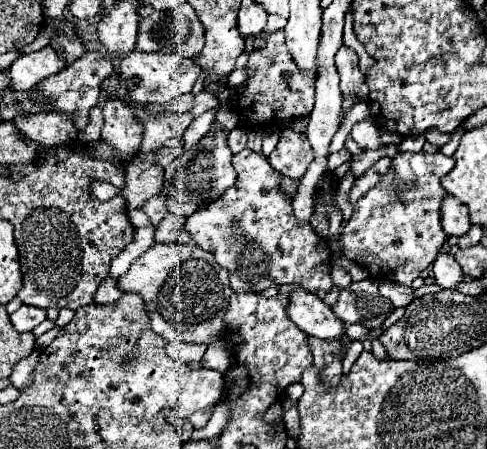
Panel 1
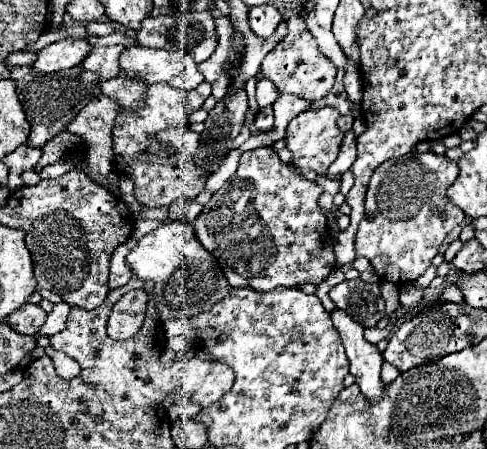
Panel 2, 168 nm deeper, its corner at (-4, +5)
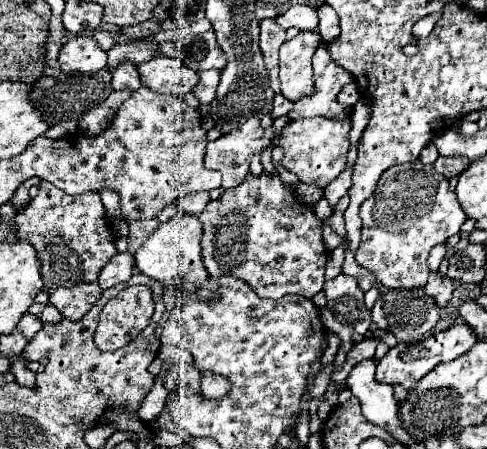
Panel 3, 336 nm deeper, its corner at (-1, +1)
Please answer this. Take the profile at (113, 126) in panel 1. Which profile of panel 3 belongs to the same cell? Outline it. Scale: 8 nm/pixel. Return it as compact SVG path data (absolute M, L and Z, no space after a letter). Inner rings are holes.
M119 64L117 68L111 68L109 70L113 80L111 80L111 86L113 90L139 90L141 88L141 80L139 80L139 72L137 72L137 66L135 64Z

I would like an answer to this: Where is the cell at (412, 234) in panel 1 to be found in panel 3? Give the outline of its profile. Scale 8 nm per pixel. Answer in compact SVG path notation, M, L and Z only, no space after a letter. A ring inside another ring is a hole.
M409 162L401 166L391 166L383 172L377 182L375 194L361 204L361 220L363 220L363 236L361 246L357 250L355 260L371 270L375 278L385 288L419 288L427 284L429 276L429 252L435 244L445 242L449 236L461 230L461 224L467 220L455 192L449 190L449 182L441 176L433 166L423 162Z

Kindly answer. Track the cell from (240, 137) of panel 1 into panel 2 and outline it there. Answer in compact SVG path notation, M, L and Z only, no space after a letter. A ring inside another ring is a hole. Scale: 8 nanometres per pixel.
M266 106L266 108L262 108L262 110L258 112L255 125L260 132L264 132L270 130L272 124L274 124L274 112L272 112L272 106Z

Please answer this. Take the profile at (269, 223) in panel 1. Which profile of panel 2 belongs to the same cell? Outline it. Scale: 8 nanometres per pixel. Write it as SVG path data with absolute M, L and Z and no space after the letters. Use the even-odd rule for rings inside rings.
M272 148L248 150L240 156L240 164L234 176L228 178L216 194L212 194L210 202L194 220L196 238L208 252L218 258L232 288L274 290L278 286L296 288L306 282L320 284L336 268L336 256L332 238L328 236L326 216L316 204L322 192L324 190L316 182L306 180L292 166L284 164Z

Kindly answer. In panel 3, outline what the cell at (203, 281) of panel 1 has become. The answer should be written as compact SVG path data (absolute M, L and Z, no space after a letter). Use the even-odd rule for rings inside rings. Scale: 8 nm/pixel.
M179 214L167 220L157 228L157 232L135 252L135 270L163 282L169 288L183 288L183 290L195 290L197 286L209 282L209 274L201 260L201 236L203 228L197 216L193 214Z

